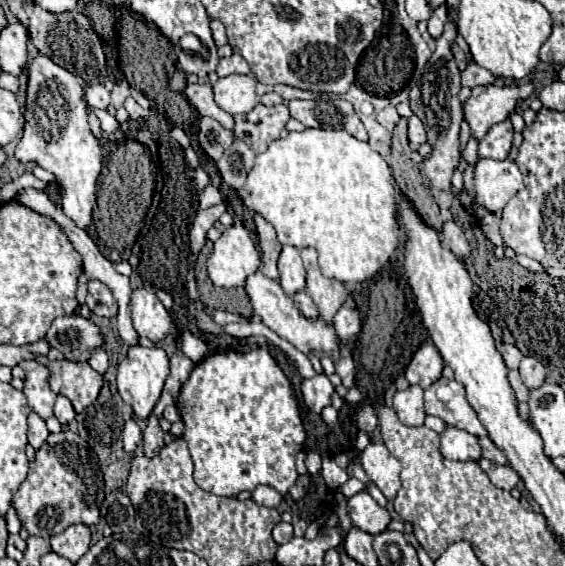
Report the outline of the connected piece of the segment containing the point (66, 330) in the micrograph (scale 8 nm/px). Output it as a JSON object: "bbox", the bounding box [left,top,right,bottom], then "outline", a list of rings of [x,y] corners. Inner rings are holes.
{"bbox":[46,314,106,362],"outline":[[[70,314],[70,316],[60,316],[52,322],[46,340],[50,348],[56,348],[64,354],[66,360],[76,360],[76,362],[88,362],[92,352],[98,348],[104,348],[106,336],[98,324],[94,324],[90,318],[84,318],[80,314]],[[60,334],[72,334],[78,344],[76,348],[60,338]]]}

